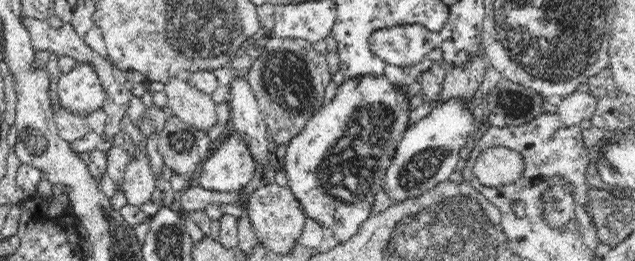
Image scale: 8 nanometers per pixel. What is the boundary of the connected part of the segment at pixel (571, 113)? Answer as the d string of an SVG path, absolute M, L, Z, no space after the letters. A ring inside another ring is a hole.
M575 91L562 98L562 102L552 111L567 127L580 125L583 120L590 120L596 110L596 99L586 92Z

